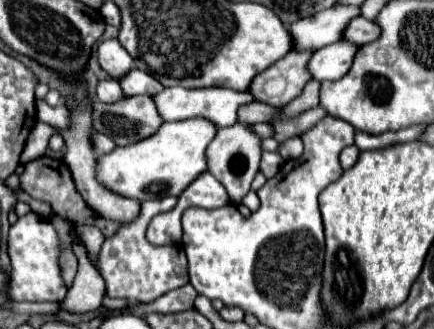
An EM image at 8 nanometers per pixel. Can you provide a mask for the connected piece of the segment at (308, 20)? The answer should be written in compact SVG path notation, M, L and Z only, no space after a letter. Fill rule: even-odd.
M334 5L312 17L304 17L288 25L292 37L292 51L318 51L340 39L340 31L352 17L358 15L358 7Z

